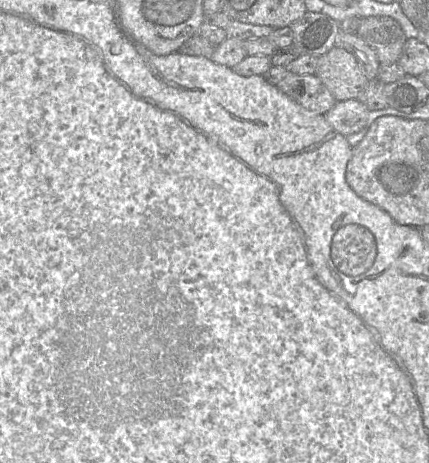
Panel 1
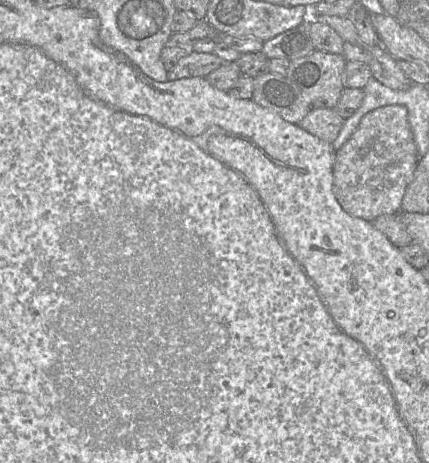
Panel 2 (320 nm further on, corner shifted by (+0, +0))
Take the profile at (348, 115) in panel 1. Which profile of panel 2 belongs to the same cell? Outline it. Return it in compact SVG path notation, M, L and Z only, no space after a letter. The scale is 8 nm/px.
M312 108L298 125L319 139L333 143L344 121L334 109Z

